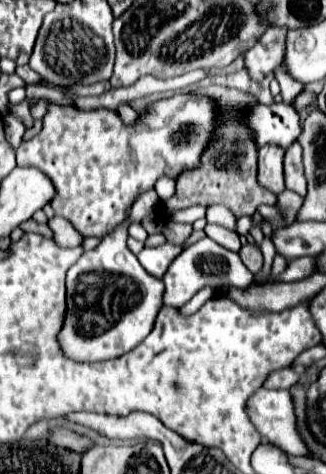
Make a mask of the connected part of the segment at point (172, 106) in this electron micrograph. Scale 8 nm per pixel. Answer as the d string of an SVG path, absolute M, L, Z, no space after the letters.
M179 93L173 99L157 101L145 115L153 119L139 119L135 127L125 127L117 113L109 109L81 111L73 107L49 105L49 113L43 119L43 129L29 141L23 141L17 149L19 167L37 167L55 185L55 199L51 207L57 215L69 219L75 229L85 233L85 237L103 237L111 233L125 219L125 209L147 189L153 189L161 175L177 177L185 169L193 169L199 163L199 155L213 135L217 123L217 111L213 101L207 97L191 97L189 93Z

